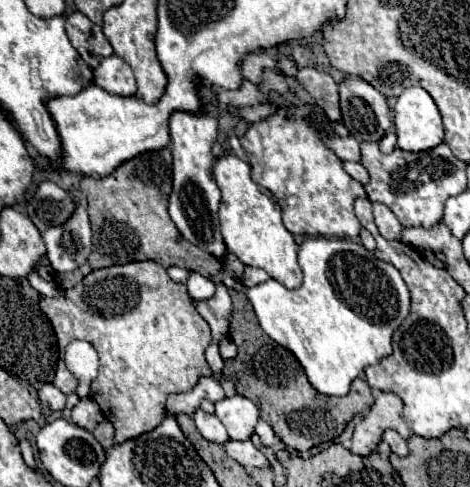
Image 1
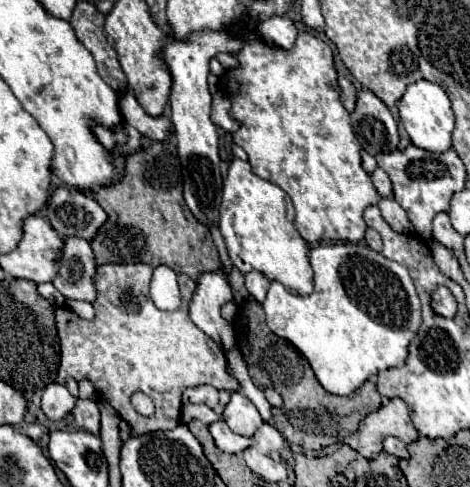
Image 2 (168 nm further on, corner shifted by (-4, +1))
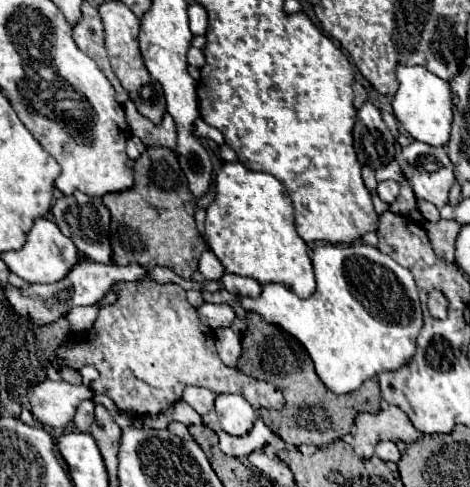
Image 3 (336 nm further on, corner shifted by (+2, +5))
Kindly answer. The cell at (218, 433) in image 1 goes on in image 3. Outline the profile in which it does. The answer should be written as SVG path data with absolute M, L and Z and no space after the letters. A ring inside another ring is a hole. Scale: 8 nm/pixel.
M259 418L255 422L255 427L243 435L243 437L231 437L229 433L217 433L219 437L219 449L225 455L233 455L233 457L247 457L249 453L261 449L269 437L271 437L271 429Z

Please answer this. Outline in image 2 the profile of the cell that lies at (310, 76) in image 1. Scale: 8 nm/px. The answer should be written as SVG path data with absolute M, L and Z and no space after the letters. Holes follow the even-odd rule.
M341 77L341 79L339 79L339 87L341 87L343 105L347 107L347 111L353 111L353 109L355 109L355 101L357 101L357 89L355 89L355 85L353 85L349 79Z

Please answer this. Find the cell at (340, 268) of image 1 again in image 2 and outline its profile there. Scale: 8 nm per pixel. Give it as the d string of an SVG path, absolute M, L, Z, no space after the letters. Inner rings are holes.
M329 243L317 245L309 253L311 267L315 271L315 289L311 295L301 297L289 293L281 283L273 281L263 303L269 329L291 341L311 363L315 377L325 391L333 395L351 395L369 377L389 367L401 367L409 353L409 343L421 325L421 305L409 277L409 271L367 245L357 243Z

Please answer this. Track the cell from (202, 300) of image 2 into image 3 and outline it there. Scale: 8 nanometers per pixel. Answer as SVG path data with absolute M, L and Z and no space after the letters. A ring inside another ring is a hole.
M223 273L223 277L219 277L219 283L223 289L237 293L237 295L245 295L245 297L257 297L261 293L261 285L249 277Z

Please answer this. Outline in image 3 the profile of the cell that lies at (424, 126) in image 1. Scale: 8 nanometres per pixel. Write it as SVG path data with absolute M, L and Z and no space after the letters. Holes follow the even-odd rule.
M399 67L397 69L397 81L399 89L393 97L393 113L397 121L403 125L403 129L417 141L423 141L427 145L447 145L449 131L451 131L451 91L449 83L441 77L433 75L425 67Z

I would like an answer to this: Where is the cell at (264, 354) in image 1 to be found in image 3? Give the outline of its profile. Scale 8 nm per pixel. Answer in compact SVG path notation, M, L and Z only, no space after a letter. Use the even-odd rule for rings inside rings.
M253 311L247 313L247 331L243 335L243 355L239 359L237 369L245 375L255 377L255 379L273 383L283 391L285 407L283 407L279 419L273 421L271 429L285 443L293 443L297 447L301 447L301 445L317 445L317 447L329 445L351 431L357 413L361 413L361 411L377 413L379 411L381 395L379 395L377 379L367 379L351 395L335 395L319 381L319 377L313 369L311 357L307 353L303 353L303 359L299 359L297 353L301 355L301 349L293 349L289 345L285 331L281 331L275 325L265 323L263 317Z

